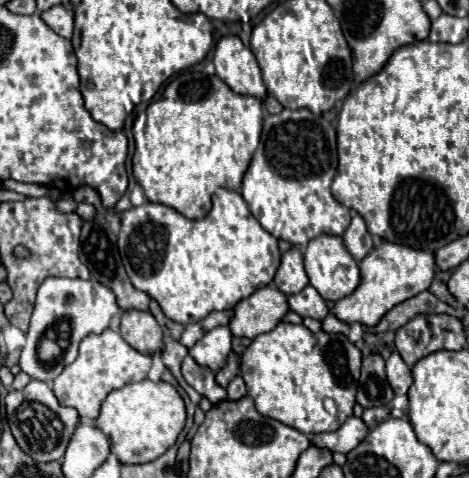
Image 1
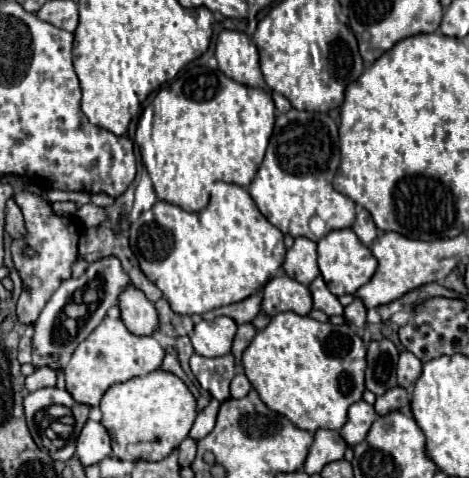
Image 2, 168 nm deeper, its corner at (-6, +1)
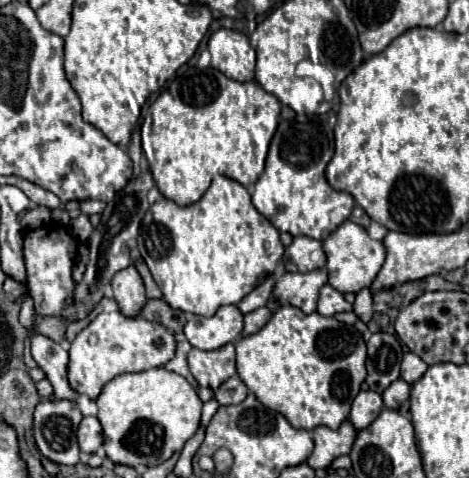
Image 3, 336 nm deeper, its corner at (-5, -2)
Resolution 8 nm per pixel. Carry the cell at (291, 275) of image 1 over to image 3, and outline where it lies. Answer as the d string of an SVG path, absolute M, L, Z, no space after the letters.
M295 237L291 245L285 249L285 269L287 271L313 271L325 267L325 251L323 243L311 237Z

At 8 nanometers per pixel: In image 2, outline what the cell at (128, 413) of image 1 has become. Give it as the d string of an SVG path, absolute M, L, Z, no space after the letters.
M154 370L146 376L114 384L100 402L102 426L112 436L114 456L120 460L162 460L190 432L196 418L196 400L186 384L164 370Z

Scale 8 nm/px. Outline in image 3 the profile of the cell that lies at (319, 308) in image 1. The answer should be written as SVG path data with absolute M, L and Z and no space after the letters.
M325 285L321 289L319 305L317 305L317 311L321 315L335 315L335 313L341 313L341 311L351 311L351 309L353 309L353 305L347 303L337 289L333 289L331 285Z

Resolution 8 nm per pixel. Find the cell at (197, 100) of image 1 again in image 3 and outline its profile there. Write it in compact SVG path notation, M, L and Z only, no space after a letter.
M183 65L169 87L151 104L141 126L142 149L159 191L179 205L191 205L203 197L215 173L227 175L245 187L255 183L263 173L267 149L279 125L279 113L279 99L259 83L233 81L213 67L197 69Z

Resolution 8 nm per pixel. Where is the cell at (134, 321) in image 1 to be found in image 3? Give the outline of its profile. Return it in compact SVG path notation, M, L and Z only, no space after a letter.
M133 265L113 275L111 287L113 287L113 297L119 303L121 313L125 313L127 317L135 317L143 309L147 301L145 287L143 287L143 279L139 271Z

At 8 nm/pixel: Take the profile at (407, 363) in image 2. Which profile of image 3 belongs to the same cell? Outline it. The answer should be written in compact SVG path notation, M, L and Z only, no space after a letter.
M405 353L403 361L401 361L401 379L407 383L415 383L427 369L429 369L429 365L419 355Z

